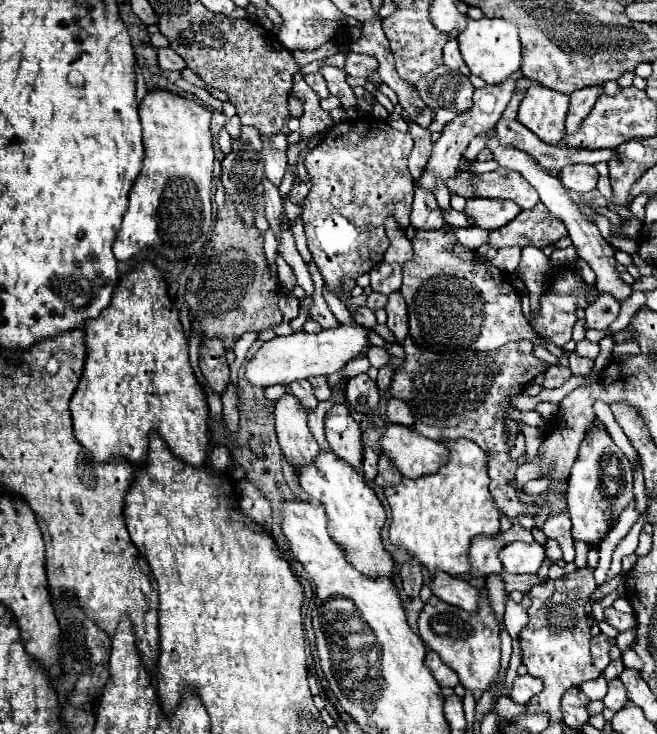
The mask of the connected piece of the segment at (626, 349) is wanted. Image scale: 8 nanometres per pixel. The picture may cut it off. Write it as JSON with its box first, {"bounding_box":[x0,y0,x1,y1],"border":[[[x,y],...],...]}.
{"bounding_box":[612,341,641,355],"border":[[[627,341],[621,344],[615,344],[612,354],[619,355],[621,353],[632,354],[632,355],[639,355],[641,353],[641,349],[636,342]]]}

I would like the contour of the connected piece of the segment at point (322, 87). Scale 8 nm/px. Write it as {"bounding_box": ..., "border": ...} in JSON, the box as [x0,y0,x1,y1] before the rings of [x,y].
{"bounding_box":[305,73,329,99],"border":[[[321,73],[305,75],[305,81],[309,83],[309,87],[311,87],[313,91],[317,91],[317,93],[319,93],[319,97],[321,97],[321,99],[329,97],[329,89],[327,89],[327,83],[325,83],[325,79],[323,79],[323,75],[321,75]]]}

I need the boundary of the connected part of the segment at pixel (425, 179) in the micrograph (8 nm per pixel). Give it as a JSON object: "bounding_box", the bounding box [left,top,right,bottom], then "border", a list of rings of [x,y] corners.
{"bounding_box":[417,71,521,193],"border":[[[517,71],[517,75],[515,75],[513,79],[507,79],[507,81],[501,83],[501,85],[485,85],[483,89],[475,89],[473,107],[471,107],[467,113],[463,113],[463,115],[459,115],[457,119],[453,119],[451,123],[447,123],[445,129],[441,131],[439,141],[433,145],[433,155],[431,155],[431,159],[429,159],[429,163],[427,163],[427,169],[425,169],[425,173],[421,175],[421,179],[417,181],[421,189],[433,193],[437,181],[447,183],[449,179],[453,179],[453,177],[457,175],[457,165],[459,165],[461,155],[463,155],[463,151],[467,149],[469,141],[471,141],[473,137],[477,137],[479,133],[485,133],[485,131],[489,131],[489,129],[493,129],[495,123],[501,119],[501,113],[505,111],[505,107],[507,107],[511,95],[513,95],[515,79],[517,79],[517,77],[521,77],[521,71]]]}

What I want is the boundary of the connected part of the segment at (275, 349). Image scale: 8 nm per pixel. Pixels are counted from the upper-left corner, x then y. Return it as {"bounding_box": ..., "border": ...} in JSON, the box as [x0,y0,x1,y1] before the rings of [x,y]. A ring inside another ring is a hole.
{"bounding_box":[245,325,369,387],"border":[[[341,325],[337,329],[323,329],[317,335],[299,331],[289,337],[275,337],[255,353],[253,359],[247,361],[245,379],[257,387],[271,387],[271,385],[289,385],[293,381],[309,379],[315,375],[333,375],[345,367],[349,359],[355,355],[365,353],[369,347],[367,331],[361,325],[347,327]]]}

